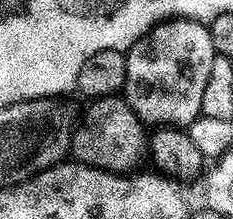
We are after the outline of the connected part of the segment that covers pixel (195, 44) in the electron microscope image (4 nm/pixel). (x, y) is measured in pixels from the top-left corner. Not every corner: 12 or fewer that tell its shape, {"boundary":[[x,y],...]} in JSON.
{"boundary":[[162,20],[126,53],[123,99],[187,129],[216,57],[208,24]]}

